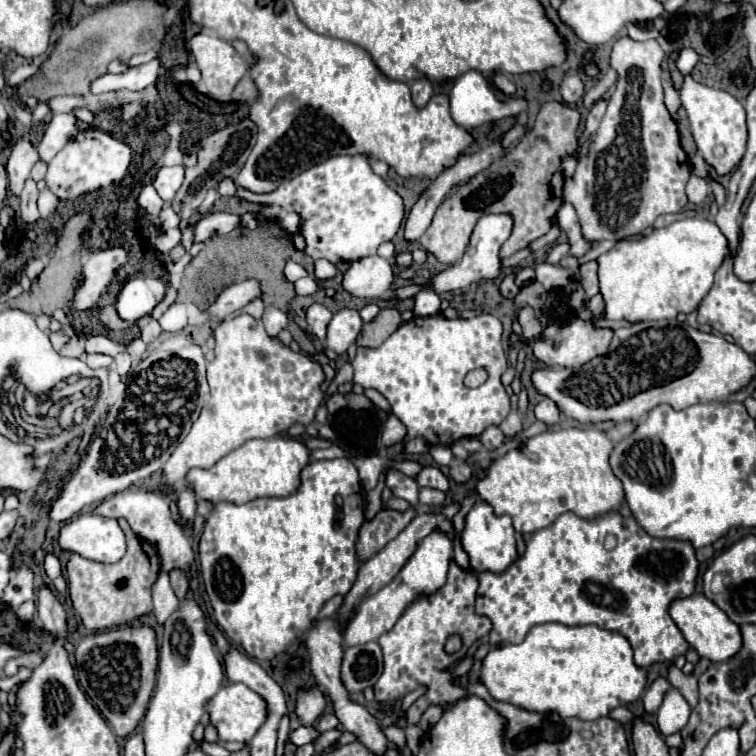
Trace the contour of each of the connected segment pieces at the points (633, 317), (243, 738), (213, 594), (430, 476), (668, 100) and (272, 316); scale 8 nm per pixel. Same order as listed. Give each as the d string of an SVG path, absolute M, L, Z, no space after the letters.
M704 217L680 219L664 229L656 229L640 241L622 241L612 251L598 257L598 279L600 293L606 301L606 319L626 319L626 321L658 321L674 319L678 313L690 315L704 295L710 291L714 273L728 257L728 239L716 227L714 221Z
M228 683L210 699L208 713L210 713L210 723L218 729L222 741L248 743L256 735L256 731L264 725L268 717L268 707L266 701L258 693L248 689L244 683Z
M324 459L324 461L310 461L302 473L300 473L300 487L296 493L288 497L266 497L266 499L254 499L246 505L234 505L234 503L216 503L210 517L204 523L204 531L200 537L200 547L198 547L198 559L200 559L200 573L204 579L206 593L210 597L210 603L214 607L214 617L218 625L224 629L226 637L246 651L254 659L272 659L278 653L284 653L292 641L296 641L300 635L308 631L308 627L314 623L318 617L320 609L328 599L334 595L346 595L356 579L358 573L358 561L356 561L356 541L358 541L358 529L364 523L364 495L362 495L362 485L358 479L358 471L352 461L348 459Z
M424 467L420 471L420 475L416 477L418 487L432 487L432 489L440 489L440 491L448 491L450 483L448 477L438 469L438 467Z
M667 70L664 72L665 76L662 83L664 89L664 105L666 105L666 109L668 109L672 115L676 115L678 109L680 109L680 95L678 95L678 91L674 89L669 72Z
M266 307L264 315L262 315L262 321L264 321L264 327L266 327L268 335L276 335L282 329L286 329L286 325L288 325L286 313L276 309L276 307Z

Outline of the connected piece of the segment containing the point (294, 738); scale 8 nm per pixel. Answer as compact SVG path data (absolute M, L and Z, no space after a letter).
M300 725L298 729L294 729L294 731L288 733L286 741L294 743L296 747L302 747L306 743L316 743L318 737L320 737L320 731L314 725Z

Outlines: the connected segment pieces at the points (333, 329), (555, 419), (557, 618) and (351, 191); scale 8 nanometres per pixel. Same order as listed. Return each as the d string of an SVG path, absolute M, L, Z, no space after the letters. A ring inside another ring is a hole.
M340 309L326 331L324 345L338 355L344 355L346 349L356 341L356 335L362 329L362 319L354 309Z
M546 398L538 403L534 409L535 417L549 426L559 422L560 410L556 403Z
M568 511L552 525L534 531L526 543L524 555L504 573L484 571L478 575L480 587L476 595L476 613L490 617L494 625L484 647L490 649L500 643L522 643L526 633L540 623L562 623L568 627L598 625L624 635L634 649L634 663L642 669L656 663L674 661L676 657L684 655L690 645L678 625L672 621L668 609L672 601L690 597L694 593L698 567L700 563L690 541L650 537L634 517L622 517L616 511L590 521Z
M334 155L298 177L282 183L268 195L252 195L252 192L237 188L236 196L254 203L274 203L286 211L300 215L300 233L306 239L306 253L312 259L328 259L332 263L356 261L368 255L376 255L380 243L390 241L404 219L402 197L386 185L370 167L368 155Z

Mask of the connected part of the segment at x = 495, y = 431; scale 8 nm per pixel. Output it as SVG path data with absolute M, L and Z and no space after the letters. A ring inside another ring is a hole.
M490 425L482 435L480 435L480 441L482 441L482 445L484 445L484 449L488 449L488 451L494 451L494 449L498 449L502 443L504 443L504 433L496 427L496 425Z

